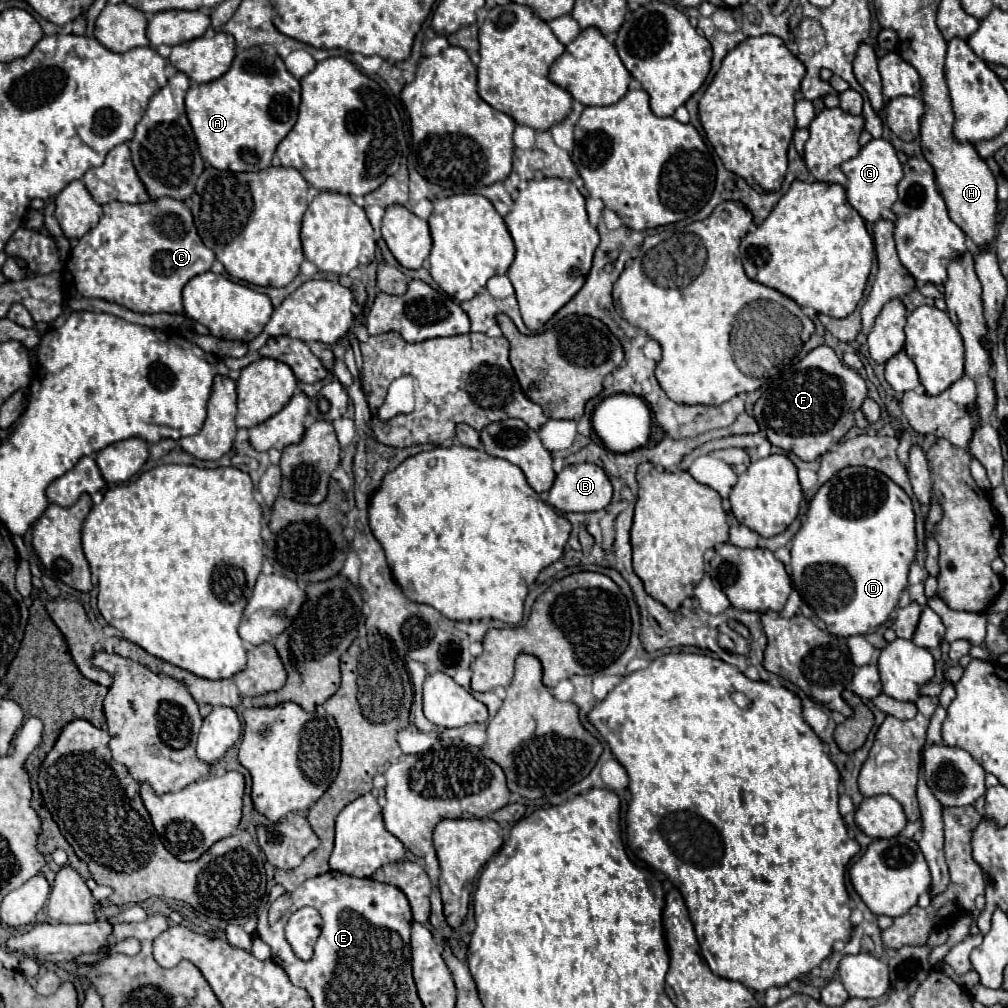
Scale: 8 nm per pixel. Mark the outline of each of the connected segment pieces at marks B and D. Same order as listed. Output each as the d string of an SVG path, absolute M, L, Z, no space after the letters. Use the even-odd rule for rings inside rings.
M573 464L557 474L547 504L561 512L595 512L609 506L613 486L601 466Z
M843 468L827 480L809 504L807 520L799 528L791 544L791 576L793 586L803 602L817 614L825 628L835 636L867 634L887 622L899 604L901 592L907 588L909 566L917 552L915 512L911 498L891 478L867 468Z

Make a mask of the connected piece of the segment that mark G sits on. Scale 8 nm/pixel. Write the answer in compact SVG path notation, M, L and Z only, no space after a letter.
M879 138L871 140L867 146L861 148L861 152L843 162L841 170L849 178L847 182L847 202L861 214L865 222L879 222L879 220L893 220L895 222L895 212L891 206L897 202L897 184L903 178L903 166L895 154L895 148L891 142Z

